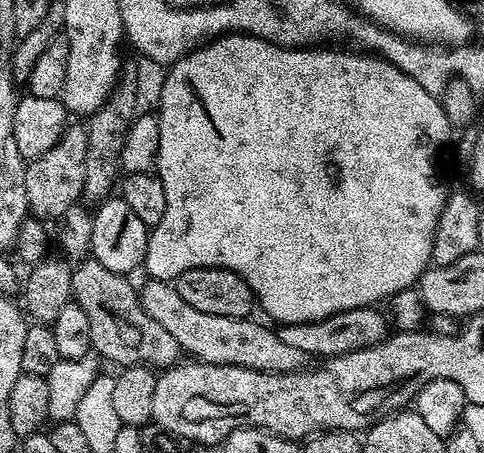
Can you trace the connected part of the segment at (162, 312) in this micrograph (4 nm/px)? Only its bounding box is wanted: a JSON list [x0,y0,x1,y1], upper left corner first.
[139,280,307,374]

